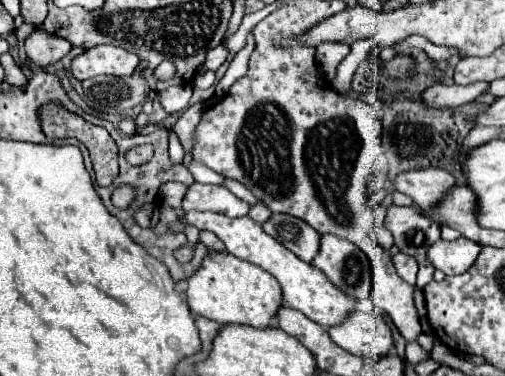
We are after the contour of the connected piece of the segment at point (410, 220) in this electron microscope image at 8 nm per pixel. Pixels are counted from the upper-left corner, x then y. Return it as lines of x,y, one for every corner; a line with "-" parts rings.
389,206
383,226
393,234
395,246
399,252
413,256
419,264
417,274
417,288
423,290
431,280
435,268
425,260
427,246
431,246
435,240
439,240
441,228
435,226
435,222
427,222
423,214
419,214
417,208
407,206

